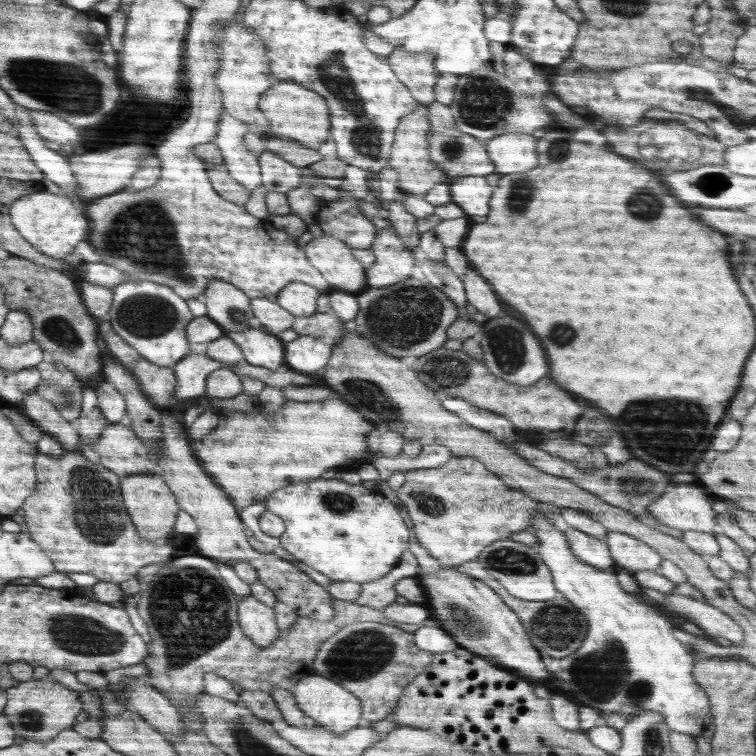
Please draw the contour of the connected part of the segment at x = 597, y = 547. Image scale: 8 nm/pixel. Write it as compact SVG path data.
M569 528L563 533L566 535L573 555L583 563L600 570L613 565L609 546L604 541L574 528Z

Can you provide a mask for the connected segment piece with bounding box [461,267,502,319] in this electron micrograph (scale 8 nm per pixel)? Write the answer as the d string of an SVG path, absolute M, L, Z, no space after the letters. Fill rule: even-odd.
M468 267L461 281L466 292L467 302L475 306L478 312L484 313L490 319L502 314L502 306L500 306L498 298L494 296L490 284L476 270Z

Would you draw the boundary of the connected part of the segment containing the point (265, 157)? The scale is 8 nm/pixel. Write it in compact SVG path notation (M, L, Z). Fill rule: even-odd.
M262 152L258 160L262 170L262 185L267 192L290 192L300 184L302 168L296 168L286 160L280 160L280 156L276 156L274 152Z

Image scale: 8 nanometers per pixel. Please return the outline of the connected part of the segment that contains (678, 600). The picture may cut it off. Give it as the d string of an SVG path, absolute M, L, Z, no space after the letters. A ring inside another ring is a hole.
M671 592L665 593L668 602L660 603L660 607L666 608L679 617L690 618L708 637L724 638L733 645L742 645L744 632L740 625L721 610L714 608L708 602L698 602L688 596L680 596Z

